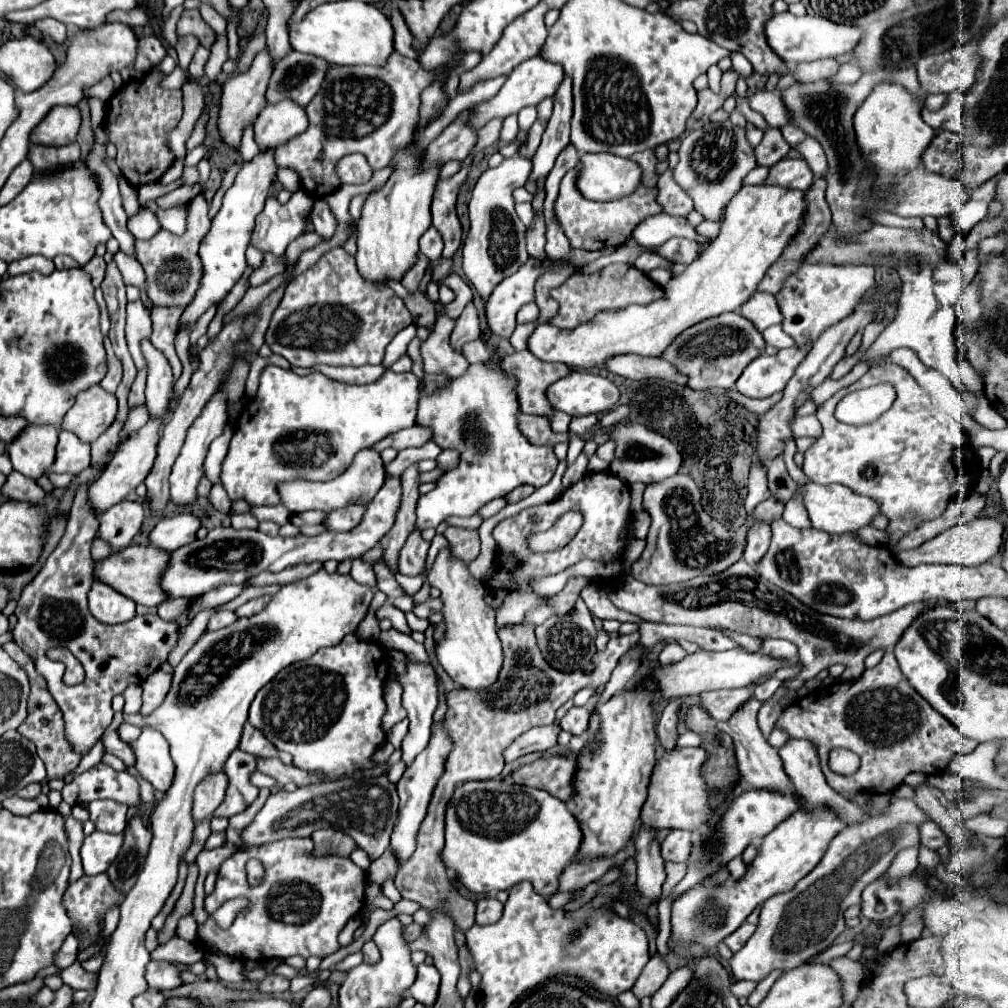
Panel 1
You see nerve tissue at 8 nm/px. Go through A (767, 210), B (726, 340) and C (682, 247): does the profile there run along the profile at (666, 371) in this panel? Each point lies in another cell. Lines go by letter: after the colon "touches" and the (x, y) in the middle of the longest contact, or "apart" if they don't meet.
A: touches (628, 353)
B: touches (675, 369)
C: apart

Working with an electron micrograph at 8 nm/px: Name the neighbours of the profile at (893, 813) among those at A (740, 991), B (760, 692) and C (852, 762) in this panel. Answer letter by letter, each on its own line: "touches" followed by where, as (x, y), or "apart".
A: touches (745, 980)
B: apart
C: apart

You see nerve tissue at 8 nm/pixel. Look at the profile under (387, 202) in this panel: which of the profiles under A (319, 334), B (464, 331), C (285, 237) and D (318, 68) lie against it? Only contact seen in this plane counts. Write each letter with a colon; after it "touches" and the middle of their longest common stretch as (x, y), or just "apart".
A: touches (363, 277)
B: apart
C: apart
D: apart

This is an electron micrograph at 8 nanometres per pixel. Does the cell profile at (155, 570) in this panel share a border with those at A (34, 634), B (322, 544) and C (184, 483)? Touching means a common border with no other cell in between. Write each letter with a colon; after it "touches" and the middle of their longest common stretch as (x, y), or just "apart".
A: touches (94, 570)
B: touches (162, 576)
C: apart

